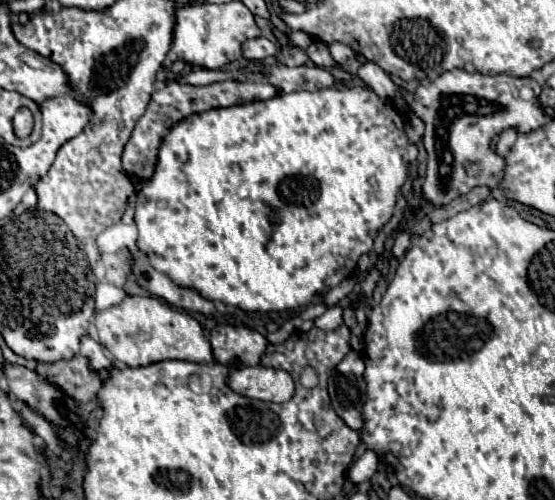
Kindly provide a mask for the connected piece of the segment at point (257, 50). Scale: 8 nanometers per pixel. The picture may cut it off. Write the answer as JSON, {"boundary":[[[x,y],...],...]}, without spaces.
{"boundary":[[[256,37],[242,45],[242,53],[250,61],[264,61],[268,57],[274,57],[276,51],[278,51],[278,47],[266,37]]]}

